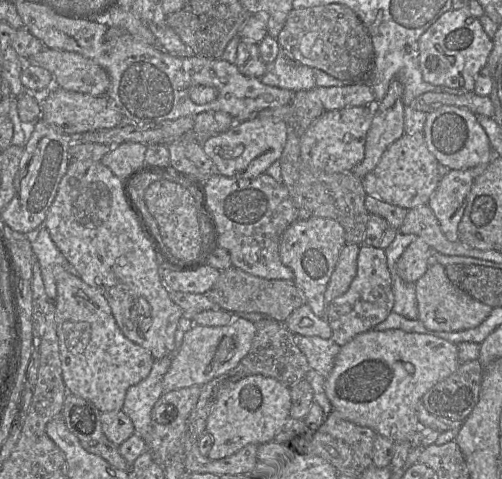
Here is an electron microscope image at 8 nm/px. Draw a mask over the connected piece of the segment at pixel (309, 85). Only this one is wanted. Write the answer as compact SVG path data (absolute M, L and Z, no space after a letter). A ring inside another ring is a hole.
M281 47L273 63L263 74L260 81L268 86L290 90L312 90L315 84L314 69L297 62Z

